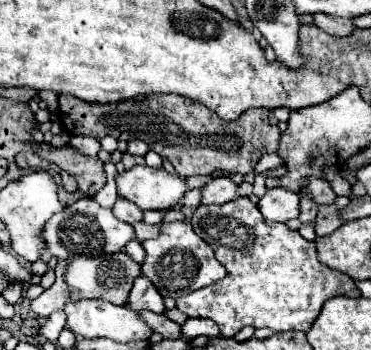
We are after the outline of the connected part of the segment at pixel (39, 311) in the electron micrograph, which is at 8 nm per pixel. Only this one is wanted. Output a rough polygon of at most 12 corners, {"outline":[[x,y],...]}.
{"outline":[[66,259],[56,265],[56,281],[30,307],[40,317],[62,311],[70,301],[64,281]]}

